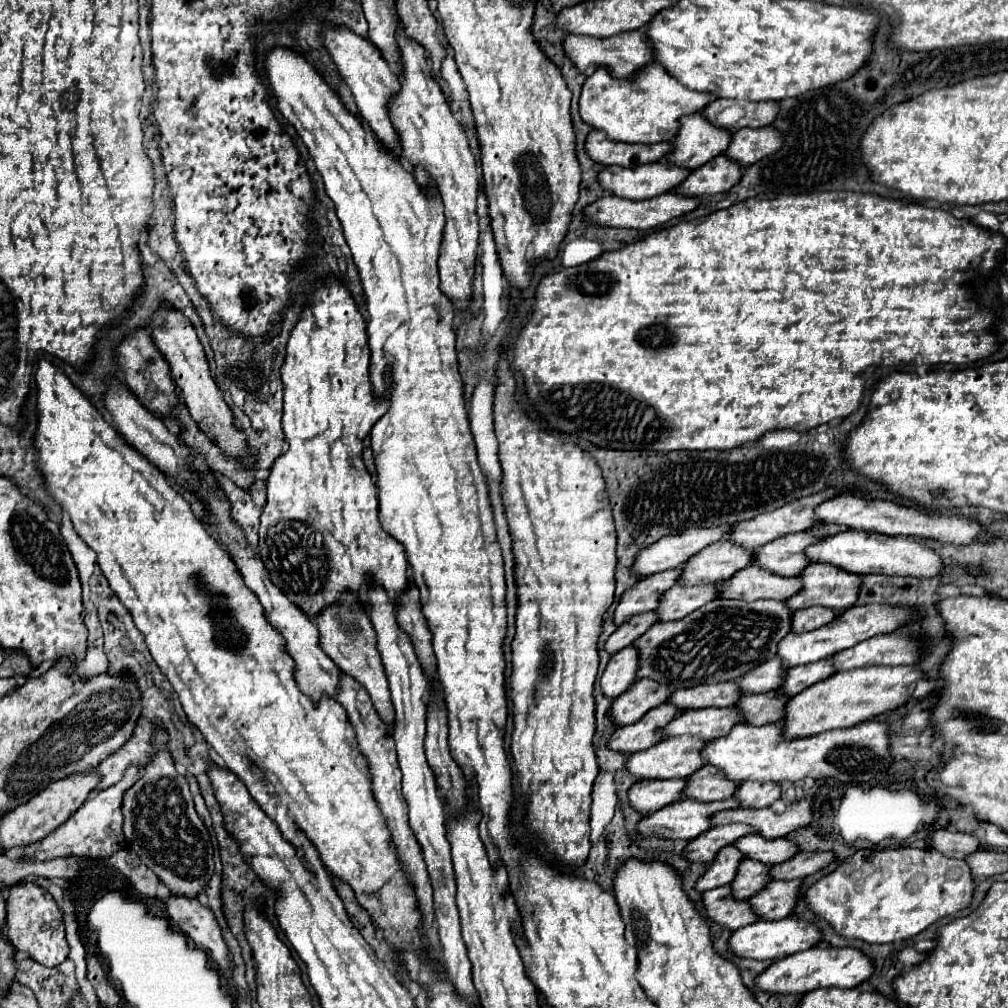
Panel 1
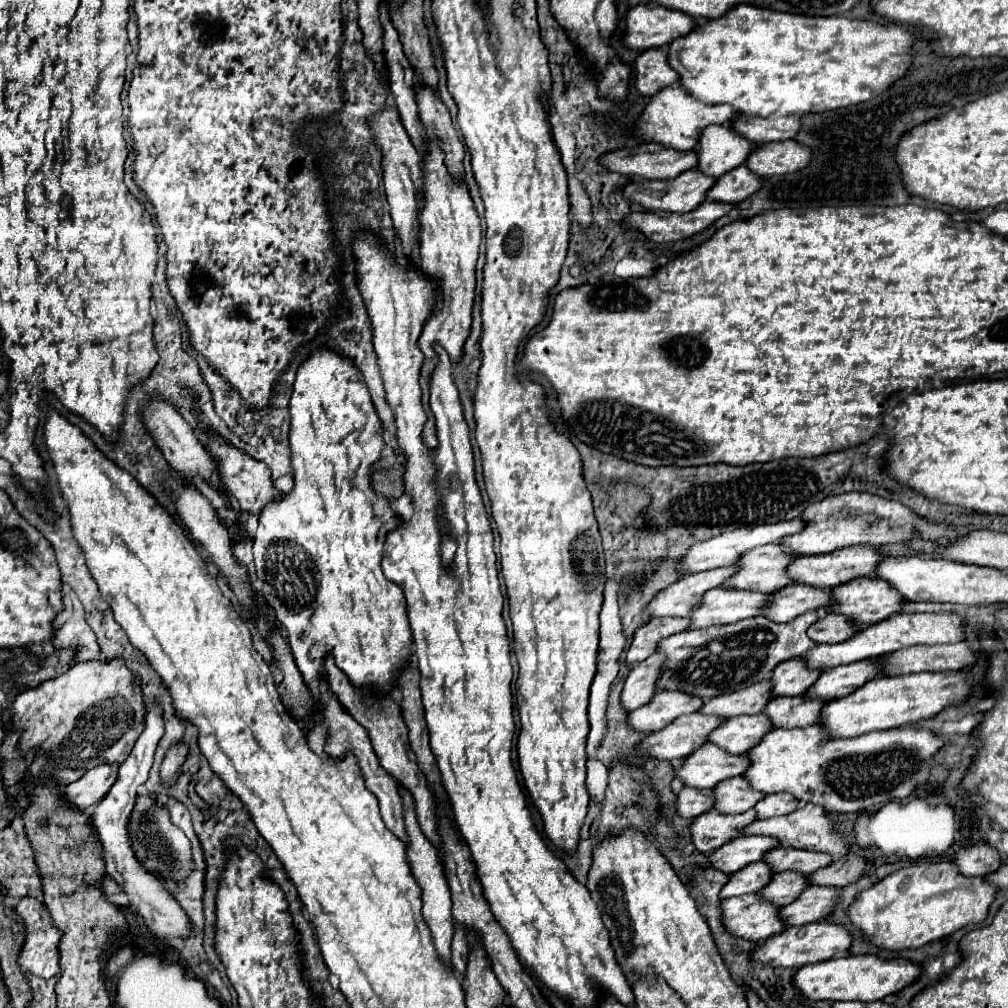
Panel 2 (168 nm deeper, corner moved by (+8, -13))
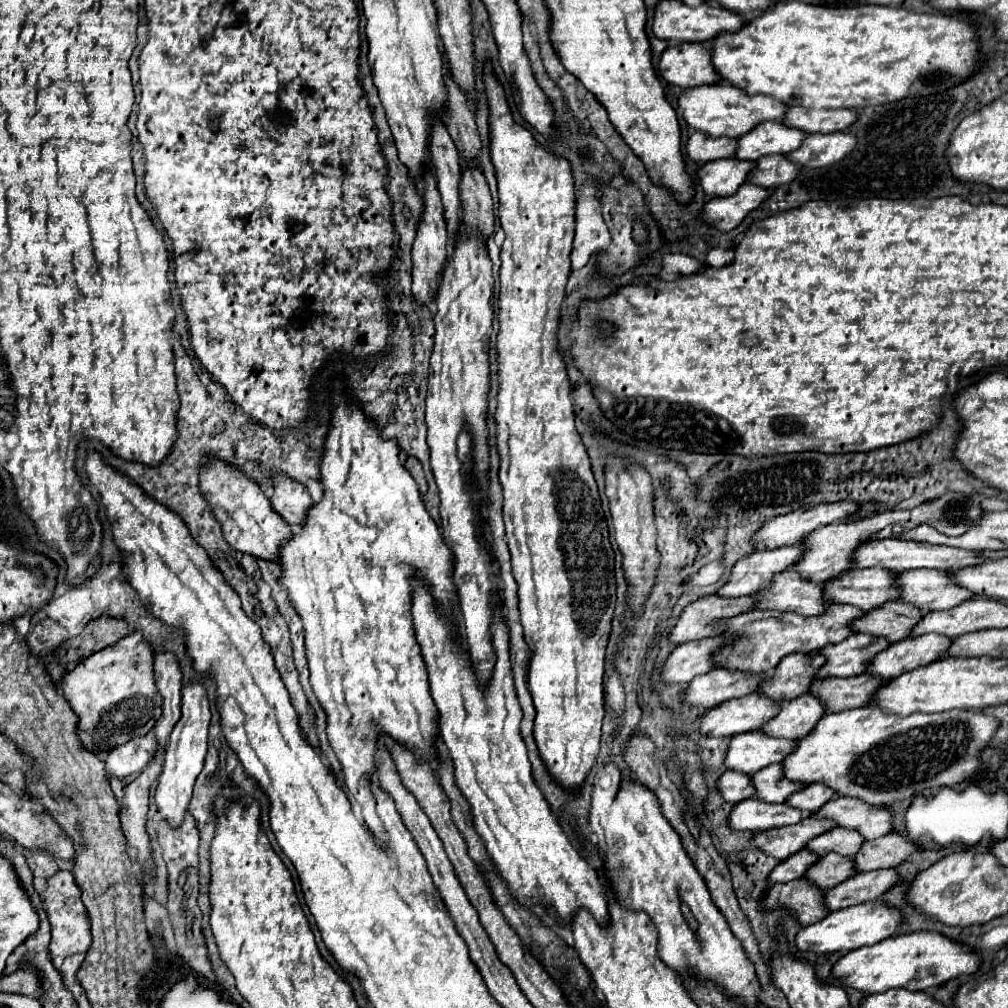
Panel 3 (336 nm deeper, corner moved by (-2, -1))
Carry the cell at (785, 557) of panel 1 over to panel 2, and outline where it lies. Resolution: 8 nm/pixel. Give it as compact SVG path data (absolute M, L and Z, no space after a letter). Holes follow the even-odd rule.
M858 545L858 547L844 547L842 551L830 551L826 555L800 555L794 559L794 567L790 567L790 579L794 583L806 583L812 587L822 587L822 589L832 589L840 583L846 583L856 577L876 577L874 575L874 565L880 561L880 555L876 549L868 545Z

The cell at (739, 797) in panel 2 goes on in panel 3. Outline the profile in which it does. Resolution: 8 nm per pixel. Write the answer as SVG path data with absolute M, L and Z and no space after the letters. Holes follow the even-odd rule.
M780 763L760 769L758 773L752 775L752 781L756 787L756 797L768 803L784 803L788 795L806 787L806 783L792 783L784 779L784 771Z

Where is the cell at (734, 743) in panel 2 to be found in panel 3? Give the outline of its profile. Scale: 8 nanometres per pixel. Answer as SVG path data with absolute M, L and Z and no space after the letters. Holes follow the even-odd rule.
M802 695L800 699L780 703L778 717L764 725L764 733L770 737L802 739L824 715L826 711L816 703L814 695Z

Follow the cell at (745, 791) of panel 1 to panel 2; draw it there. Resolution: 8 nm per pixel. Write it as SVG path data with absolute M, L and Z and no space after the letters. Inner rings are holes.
M774 793L774 795L764 795L764 799L760 799L754 809L760 819L766 819L766 817L776 817L776 815L788 815L796 807L798 807L798 801L792 795Z

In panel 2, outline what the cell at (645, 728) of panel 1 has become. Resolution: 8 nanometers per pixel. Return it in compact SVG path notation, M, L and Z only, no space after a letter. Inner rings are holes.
M690 713L680 715L674 719L674 723L668 723L662 731L654 731L646 735L636 749L644 753L646 757L654 759L680 759L690 755L696 747L700 747L706 741L706 735L720 725L722 717L714 715L702 715L702 713Z

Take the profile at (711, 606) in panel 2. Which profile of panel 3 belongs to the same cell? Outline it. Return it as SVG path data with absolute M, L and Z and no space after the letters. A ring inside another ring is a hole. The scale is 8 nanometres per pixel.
M784 571L776 575L770 589L760 591L756 597L760 603L758 609L776 609L776 611L794 611L806 617L824 615L830 601L822 595L824 585L806 581L796 571Z

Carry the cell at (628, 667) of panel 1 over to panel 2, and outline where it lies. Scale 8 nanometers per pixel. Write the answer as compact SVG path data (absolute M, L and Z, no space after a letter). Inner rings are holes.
M650 655L650 659L644 659L642 663L636 663L624 683L620 703L626 711L634 711L636 707L642 707L650 701L654 695L654 683L658 679L660 667L662 667L664 655Z

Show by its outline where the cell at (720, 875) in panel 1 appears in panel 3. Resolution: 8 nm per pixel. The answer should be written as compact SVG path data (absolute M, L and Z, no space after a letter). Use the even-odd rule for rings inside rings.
M808 849L788 857L786 861L782 861L772 873L770 873L770 883L788 883L788 881L794 881L794 879L800 879L806 875L808 867L812 863L816 863L820 857Z

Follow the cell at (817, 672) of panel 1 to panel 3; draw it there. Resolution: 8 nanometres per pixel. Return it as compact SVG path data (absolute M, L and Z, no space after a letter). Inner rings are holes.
M932 633L892 643L886 651L874 657L874 661L868 667L868 673L894 679L904 671L914 671L920 665L934 663L936 659L946 657L950 645L952 637L932 635Z

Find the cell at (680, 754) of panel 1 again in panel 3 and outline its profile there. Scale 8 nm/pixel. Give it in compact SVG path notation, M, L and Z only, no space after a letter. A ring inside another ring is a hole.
M760 729L752 733L734 735L726 755L726 767L752 775L766 765L782 763L796 749L796 741L772 739Z

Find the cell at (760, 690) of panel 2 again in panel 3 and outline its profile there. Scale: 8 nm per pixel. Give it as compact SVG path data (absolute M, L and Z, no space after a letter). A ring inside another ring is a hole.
M792 653L780 661L780 665L774 669L774 677L766 681L760 687L760 693L766 693L774 701L782 699L796 699L804 693L808 693L808 687L816 681L816 667L824 663L824 655L812 655L806 653Z

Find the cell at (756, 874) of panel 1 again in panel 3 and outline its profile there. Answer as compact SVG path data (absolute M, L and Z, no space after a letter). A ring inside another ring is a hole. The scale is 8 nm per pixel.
M828 853L826 857L822 857L806 873L806 877L820 889L824 887L824 891L836 887L836 883L842 883L844 879L850 879L852 875L856 875L854 859L836 853Z

